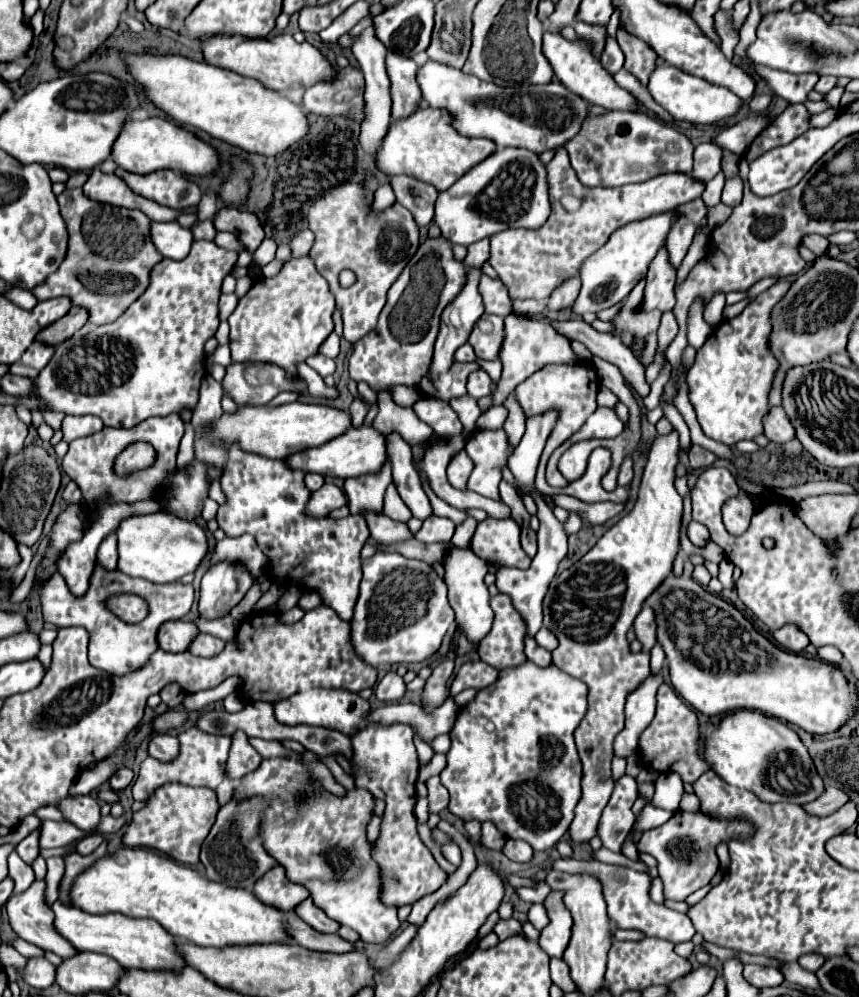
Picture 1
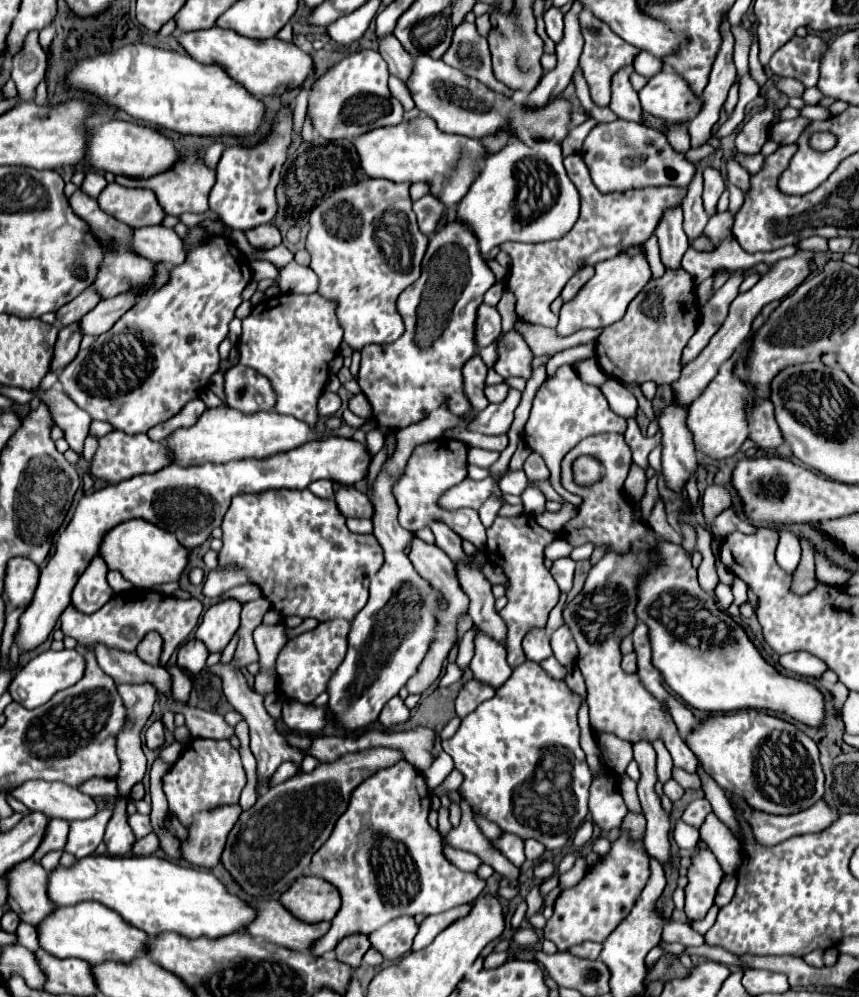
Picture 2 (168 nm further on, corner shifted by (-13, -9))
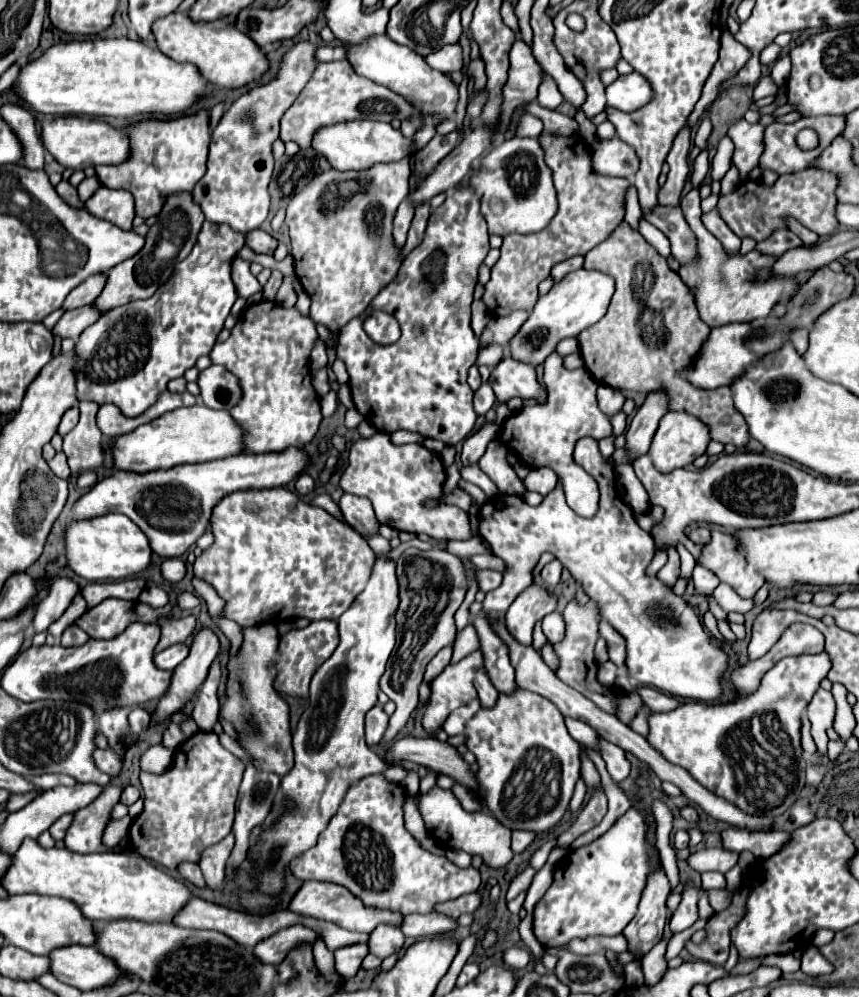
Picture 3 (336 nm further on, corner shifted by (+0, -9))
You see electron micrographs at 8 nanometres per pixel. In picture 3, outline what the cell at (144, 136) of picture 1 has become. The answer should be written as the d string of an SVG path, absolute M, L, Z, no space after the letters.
M57 117L53 121L45 121L41 127L41 143L55 157L57 163L69 169L119 165L119 161L125 161L129 153L129 139L123 131L113 129L103 121L79 117Z

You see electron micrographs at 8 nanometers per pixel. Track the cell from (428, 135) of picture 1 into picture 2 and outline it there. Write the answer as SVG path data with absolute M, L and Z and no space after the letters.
M416 117L402 121L394 127L380 127L354 139L362 169L376 179L388 179L396 183L428 183L430 193L438 197L446 207L458 205L468 193L470 185L480 175L480 163L488 157L488 149L470 137L450 135L436 129L430 117Z

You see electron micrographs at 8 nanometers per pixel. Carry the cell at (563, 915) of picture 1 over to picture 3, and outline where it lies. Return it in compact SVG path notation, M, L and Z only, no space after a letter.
M629 809L593 843L571 849L553 867L553 883L533 909L533 933L543 947L561 947L575 937L619 935L635 917L651 869L661 867L659 853L649 847L649 825L637 809Z

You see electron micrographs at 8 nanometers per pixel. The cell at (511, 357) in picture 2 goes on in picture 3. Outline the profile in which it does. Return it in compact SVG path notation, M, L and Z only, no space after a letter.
M509 355L491 371L489 385L499 401L509 401L511 397L533 399L537 403L547 401L547 389L537 381L535 369L511 359Z

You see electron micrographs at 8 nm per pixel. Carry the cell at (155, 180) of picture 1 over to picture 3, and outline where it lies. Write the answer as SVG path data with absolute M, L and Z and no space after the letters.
M201 109L195 115L175 119L139 119L125 127L129 137L129 157L119 165L95 167L99 181L111 189L125 189L135 199L135 213L143 219L155 217L167 193L193 191L195 183L205 175L209 153L209 111Z

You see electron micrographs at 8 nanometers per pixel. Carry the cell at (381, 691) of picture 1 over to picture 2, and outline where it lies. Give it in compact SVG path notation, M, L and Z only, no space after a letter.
M396 695L396 697L392 697L392 699L384 705L384 709L382 709L382 713L380 713L380 723L382 723L386 729L390 729L390 727L394 727L394 725L398 725L398 723L404 723L408 717L410 717L410 709L406 707L404 699L400 699L400 697Z

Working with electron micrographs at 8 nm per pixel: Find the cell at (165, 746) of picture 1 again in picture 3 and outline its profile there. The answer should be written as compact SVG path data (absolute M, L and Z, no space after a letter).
M135 707L135 709L129 713L129 729L131 729L133 733L145 731L145 729L149 727L149 723L151 723L151 715L149 715L147 709Z

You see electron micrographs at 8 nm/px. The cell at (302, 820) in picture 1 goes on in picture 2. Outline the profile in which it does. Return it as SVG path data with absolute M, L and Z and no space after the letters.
M404 915L372 931L368 939L372 947L382 953L384 959L396 961L412 949L412 939L416 933L418 933L418 923L414 921L414 917Z

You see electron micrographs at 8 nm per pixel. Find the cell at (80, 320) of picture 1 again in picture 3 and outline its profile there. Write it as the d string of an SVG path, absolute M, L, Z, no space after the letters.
M171 193L171 195L167 195L163 209L157 215L157 221L149 227L149 233L145 235L143 249L135 257L115 265L109 271L107 285L105 285L103 293L95 299L97 309L101 309L105 313L113 307L151 297L169 279L169 275L173 273L173 267L191 253L203 221L205 221L203 211L199 209L199 205L195 205L191 193Z

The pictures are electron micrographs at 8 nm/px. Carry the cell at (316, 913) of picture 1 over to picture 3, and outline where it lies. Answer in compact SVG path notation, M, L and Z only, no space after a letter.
M357 943L357 945L349 945L349 947L343 947L343 949L337 949L335 951L335 969L345 979L353 977L361 969L361 963L363 963L367 953L369 953L369 947L365 943Z

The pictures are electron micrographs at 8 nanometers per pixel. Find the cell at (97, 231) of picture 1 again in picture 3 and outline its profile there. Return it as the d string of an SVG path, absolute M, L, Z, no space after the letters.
M63 179L55 189L57 189L57 193L59 193L59 195L69 203L69 205L73 205L73 207L81 207L79 197L77 197L77 189L75 189L69 181L65 181L65 179Z

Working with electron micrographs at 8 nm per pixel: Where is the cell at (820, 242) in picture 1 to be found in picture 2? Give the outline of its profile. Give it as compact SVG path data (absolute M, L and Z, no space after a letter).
M810 237L810 239L802 239L798 243L800 249L808 249L808 251L814 251L814 253L820 253L820 251L828 251L828 241L826 239L820 239L820 237Z

